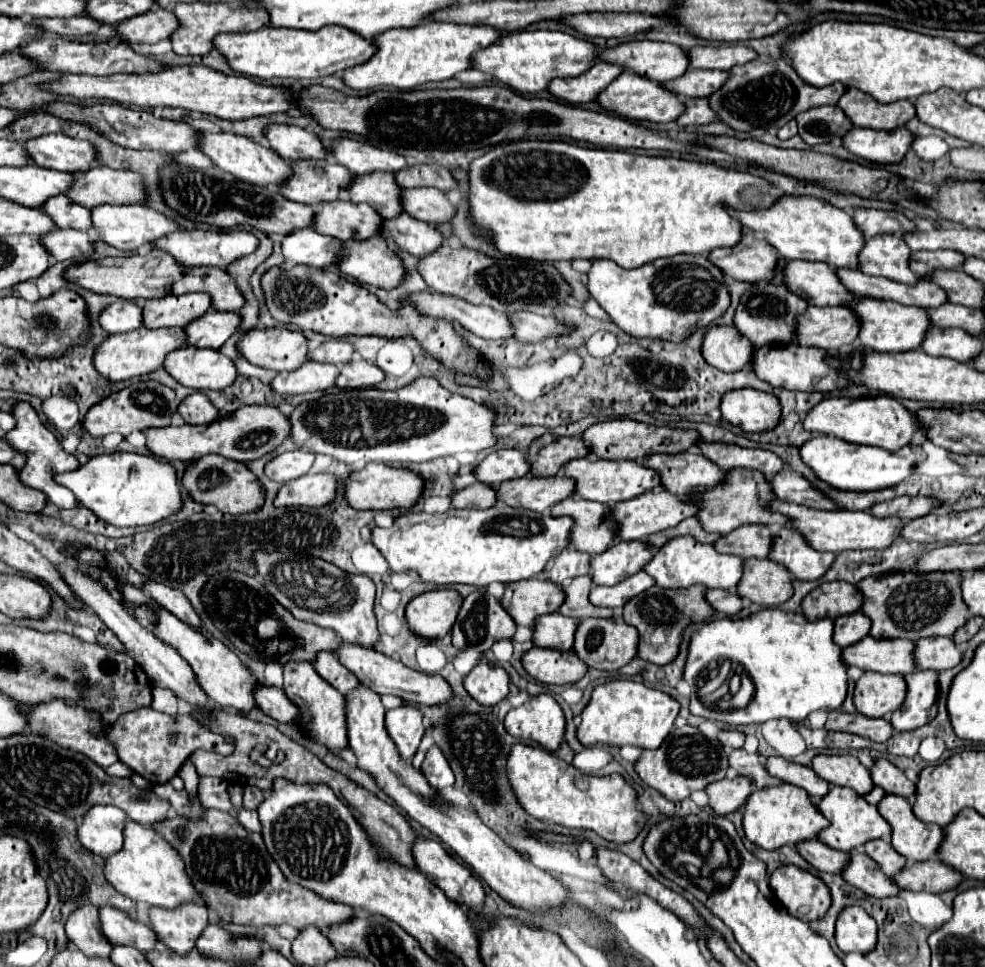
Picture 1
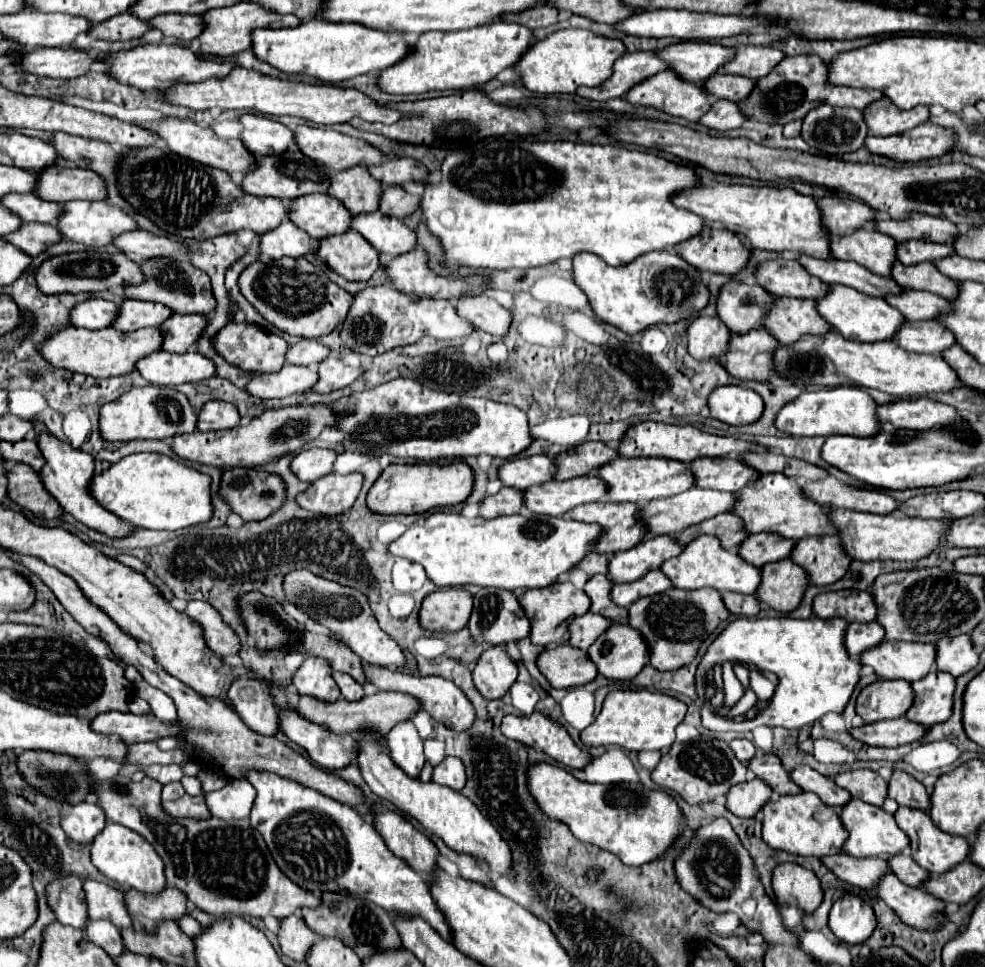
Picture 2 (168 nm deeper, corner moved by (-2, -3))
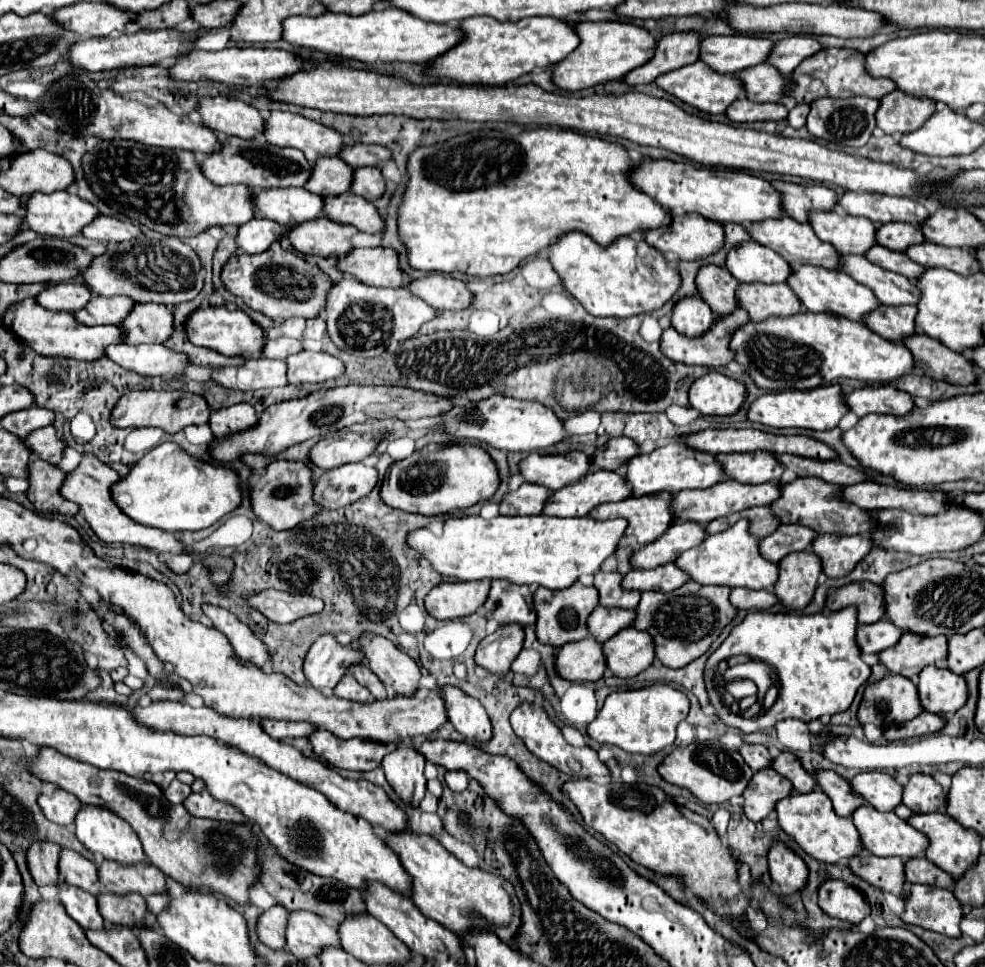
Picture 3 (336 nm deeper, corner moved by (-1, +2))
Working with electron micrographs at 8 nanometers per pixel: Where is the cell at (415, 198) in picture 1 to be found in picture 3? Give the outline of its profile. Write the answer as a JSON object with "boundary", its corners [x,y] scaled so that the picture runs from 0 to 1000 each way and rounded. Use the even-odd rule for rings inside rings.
{"boundary":[[[383,173],[358,175],[356,198],[362,200],[362,202],[366,202],[366,204],[371,204],[373,208],[381,208],[391,198],[391,187],[389,187],[387,177]]]}

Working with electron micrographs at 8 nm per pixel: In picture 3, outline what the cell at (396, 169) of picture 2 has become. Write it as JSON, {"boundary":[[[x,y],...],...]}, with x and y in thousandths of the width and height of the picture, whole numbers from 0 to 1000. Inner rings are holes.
{"boundary":[[[356,148],[344,162],[356,173],[383,173],[385,166],[397,164],[395,154],[385,150],[371,150],[371,148]]]}

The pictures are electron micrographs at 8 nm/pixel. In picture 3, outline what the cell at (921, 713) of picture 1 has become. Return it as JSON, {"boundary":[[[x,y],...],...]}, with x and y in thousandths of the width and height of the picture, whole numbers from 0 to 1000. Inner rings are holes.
{"boundary":[[[959,688],[939,690],[933,698],[931,713],[937,733],[953,739],[970,737],[984,721],[980,700],[965,696]]]}

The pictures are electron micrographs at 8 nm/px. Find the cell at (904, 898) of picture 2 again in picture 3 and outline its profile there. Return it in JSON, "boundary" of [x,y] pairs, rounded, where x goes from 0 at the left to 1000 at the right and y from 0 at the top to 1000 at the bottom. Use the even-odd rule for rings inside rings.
{"boundary":[[[933,913],[925,915],[919,940],[915,948],[917,954],[933,957],[961,969],[976,969],[974,952],[978,950],[978,936],[963,919]]]}

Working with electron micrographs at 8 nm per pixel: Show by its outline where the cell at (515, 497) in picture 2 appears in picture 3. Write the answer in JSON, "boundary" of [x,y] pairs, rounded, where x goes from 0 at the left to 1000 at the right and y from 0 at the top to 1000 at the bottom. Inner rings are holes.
{"boundary":[[[531,499],[525,508],[519,508],[513,512],[509,520],[509,531],[511,533],[547,533],[557,512],[559,508],[551,502]]]}

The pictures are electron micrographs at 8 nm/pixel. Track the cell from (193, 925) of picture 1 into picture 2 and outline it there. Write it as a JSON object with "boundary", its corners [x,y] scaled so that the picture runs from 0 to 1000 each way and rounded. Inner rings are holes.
{"boundary":[[[169,916],[162,925],[142,925],[138,920],[128,920],[128,937],[134,945],[134,951],[140,953],[146,962],[154,964],[158,958],[166,951],[181,953],[187,947],[193,947],[191,943],[191,929],[175,918]]]}

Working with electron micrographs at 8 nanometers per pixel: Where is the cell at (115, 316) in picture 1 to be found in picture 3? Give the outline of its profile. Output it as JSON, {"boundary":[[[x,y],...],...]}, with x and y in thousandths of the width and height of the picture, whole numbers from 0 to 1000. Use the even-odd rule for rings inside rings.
{"boundary":[[[66,291],[66,293],[50,293],[38,307],[38,313],[52,322],[78,322],[88,315],[92,303],[86,295]]]}

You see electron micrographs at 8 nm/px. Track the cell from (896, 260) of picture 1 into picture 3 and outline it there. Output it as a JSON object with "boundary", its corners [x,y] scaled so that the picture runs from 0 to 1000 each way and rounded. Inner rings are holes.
{"boundary":[[[823,218],[821,233],[834,249],[844,251],[856,264],[876,264],[888,253],[890,235],[878,224],[864,224],[852,218]]]}

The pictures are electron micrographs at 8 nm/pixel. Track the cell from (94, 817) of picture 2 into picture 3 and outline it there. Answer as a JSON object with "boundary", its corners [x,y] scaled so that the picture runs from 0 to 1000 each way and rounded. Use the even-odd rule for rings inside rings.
{"boundary":[[[58,816],[54,822],[42,820],[38,830],[44,837],[46,845],[54,851],[60,851],[60,853],[72,853],[76,849],[80,835],[82,835],[80,826],[64,816]]]}

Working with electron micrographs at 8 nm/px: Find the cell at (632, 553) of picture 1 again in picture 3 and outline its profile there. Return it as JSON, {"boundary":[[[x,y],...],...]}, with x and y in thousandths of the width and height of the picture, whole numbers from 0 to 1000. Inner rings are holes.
{"boundary":[[[685,539],[667,559],[651,566],[641,576],[645,588],[665,588],[675,582],[683,582],[689,572],[710,564],[716,557],[718,549],[714,543],[706,543],[704,539]]]}

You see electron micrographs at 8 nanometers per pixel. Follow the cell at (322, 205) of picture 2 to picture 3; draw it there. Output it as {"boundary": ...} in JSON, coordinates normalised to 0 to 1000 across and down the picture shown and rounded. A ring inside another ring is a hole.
{"boundary":[[[265,195],[257,198],[259,218],[283,233],[302,233],[328,222],[328,204],[312,195]]]}

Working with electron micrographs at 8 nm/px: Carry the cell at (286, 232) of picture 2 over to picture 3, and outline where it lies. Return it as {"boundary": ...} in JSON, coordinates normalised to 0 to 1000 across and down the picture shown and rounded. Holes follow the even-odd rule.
{"boundary":[[[259,224],[257,229],[251,229],[249,233],[243,235],[243,239],[239,243],[239,251],[247,262],[255,262],[255,264],[257,262],[267,262],[289,239],[291,239],[291,235],[287,235],[279,229]]]}

